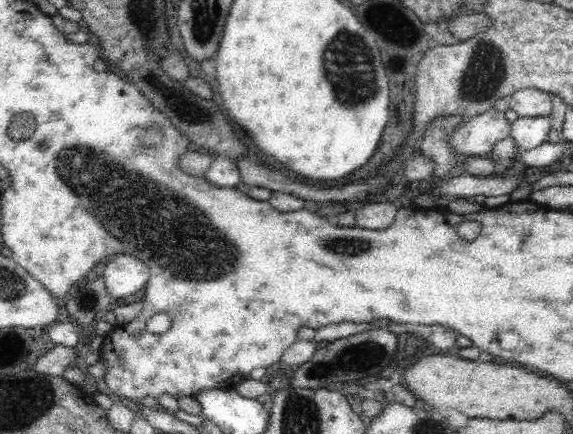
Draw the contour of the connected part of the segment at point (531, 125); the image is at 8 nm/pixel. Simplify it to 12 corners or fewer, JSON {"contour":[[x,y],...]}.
{"contour":[[548,116],[518,118],[509,135],[517,149],[538,147],[548,138]]}

